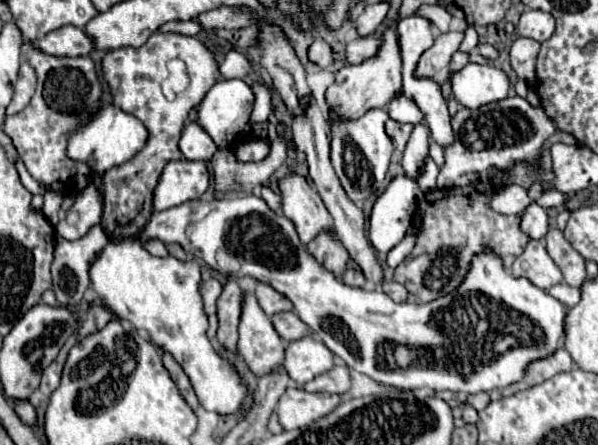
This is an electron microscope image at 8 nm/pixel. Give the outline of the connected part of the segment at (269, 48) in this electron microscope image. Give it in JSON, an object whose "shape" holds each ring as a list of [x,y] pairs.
{"shape":[[[262,22],[258,48],[264,52],[262,66],[272,76],[272,86],[280,92],[290,116],[298,116],[302,112],[302,96],[310,96],[312,90],[306,86],[306,72],[290,42],[282,36],[280,28]]]}

